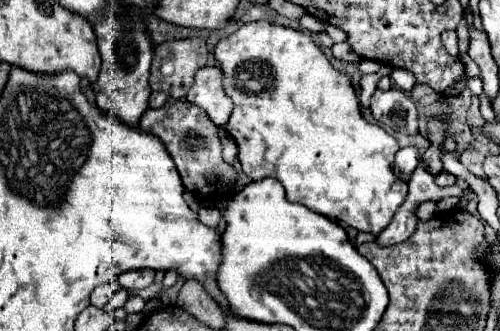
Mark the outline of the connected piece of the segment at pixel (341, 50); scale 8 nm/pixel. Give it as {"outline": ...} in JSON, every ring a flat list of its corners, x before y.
{"outline":[[346,42,334,44,334,46,332,46,332,54,334,54,334,58,344,60,344,62,352,62,352,64,356,64,358,60,362,60,356,52,352,52,352,48,350,48]]}

